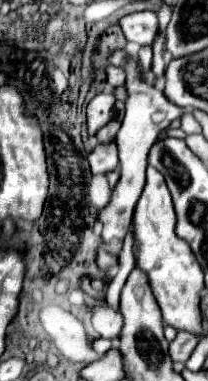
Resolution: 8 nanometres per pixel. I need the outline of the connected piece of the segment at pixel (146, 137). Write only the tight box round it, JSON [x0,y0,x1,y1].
[99,56,185,242]

